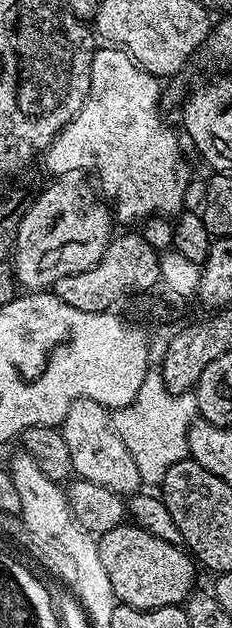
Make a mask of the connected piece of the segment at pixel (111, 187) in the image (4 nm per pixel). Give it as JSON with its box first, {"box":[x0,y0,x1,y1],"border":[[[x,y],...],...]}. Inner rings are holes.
{"box":[45,45,189,224],"border":[[[110,45],[104,49],[94,49],[91,88],[87,100],[45,151],[45,166],[53,176],[73,176],[81,172],[77,170],[90,170],[97,174],[101,181],[100,193],[107,199],[118,223],[141,224],[154,215],[176,215],[184,207],[181,205],[185,202],[185,189],[189,186],[189,168],[181,155],[182,139],[179,134],[177,139],[176,132],[168,130],[161,119],[161,86],[157,83],[160,82],[158,75],[147,73],[126,50],[118,50],[116,46]]]}

